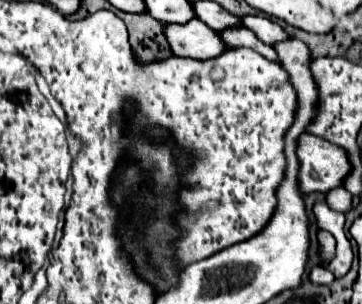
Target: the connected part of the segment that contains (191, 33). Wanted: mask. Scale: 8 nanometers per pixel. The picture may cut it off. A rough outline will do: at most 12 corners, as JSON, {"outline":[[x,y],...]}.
{"outline":[[198,18],[166,24],[178,58],[210,60],[228,50],[220,34]]}

